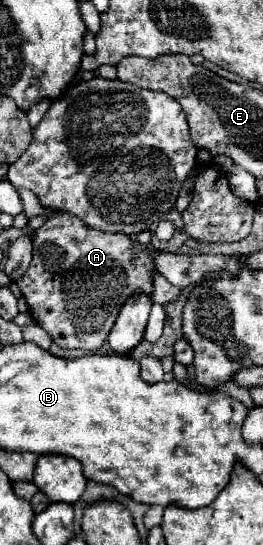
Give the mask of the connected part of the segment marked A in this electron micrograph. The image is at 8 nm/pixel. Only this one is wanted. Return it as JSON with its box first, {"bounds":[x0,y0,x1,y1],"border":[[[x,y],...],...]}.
{"bounds":[17,213,155,349],"border":[[[59,213],[47,219],[33,235],[33,261],[27,273],[17,281],[23,297],[27,299],[29,313],[33,319],[51,335],[51,339],[63,349],[99,349],[117,315],[121,305],[129,295],[135,291],[151,293],[151,279],[149,273],[155,269],[151,261],[153,247],[151,245],[137,245],[133,247],[131,237],[123,233],[105,233],[87,227],[79,217],[69,213]]]}

